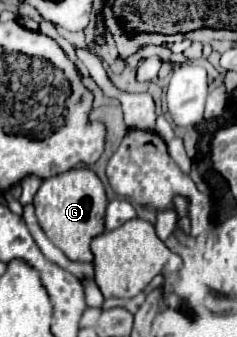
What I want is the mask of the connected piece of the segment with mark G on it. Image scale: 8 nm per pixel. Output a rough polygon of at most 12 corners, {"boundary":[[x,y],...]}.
{"boundary":[[88,168],[34,194],[42,230],[72,262],[92,262],[106,200]]}

